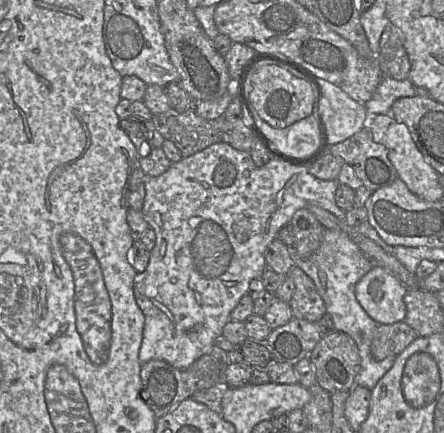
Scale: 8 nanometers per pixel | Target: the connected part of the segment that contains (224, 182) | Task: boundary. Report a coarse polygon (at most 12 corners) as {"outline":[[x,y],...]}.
{"outline":[[219,142],[145,175],[141,364],[210,354],[337,180]]}

